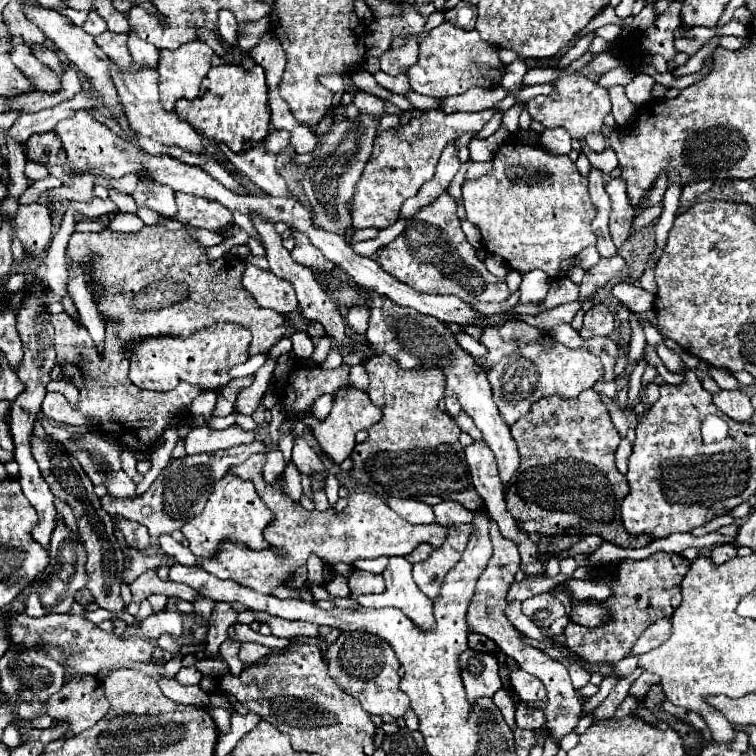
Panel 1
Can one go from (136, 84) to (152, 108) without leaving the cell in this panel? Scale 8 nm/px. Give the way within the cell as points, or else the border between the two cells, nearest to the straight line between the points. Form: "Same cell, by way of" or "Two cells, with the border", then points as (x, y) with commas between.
Same cell, by way of (140, 101)

